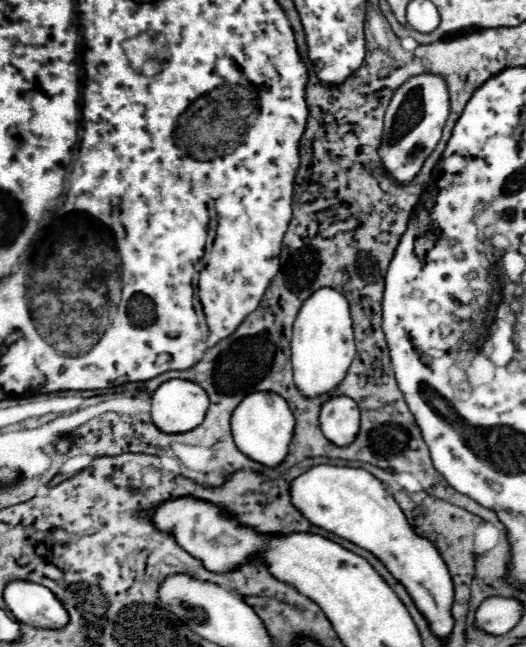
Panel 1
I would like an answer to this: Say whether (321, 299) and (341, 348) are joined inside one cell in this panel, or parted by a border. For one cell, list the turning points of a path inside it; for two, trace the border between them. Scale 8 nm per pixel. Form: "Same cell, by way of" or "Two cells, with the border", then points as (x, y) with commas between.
Same cell, by way of (325, 338)

